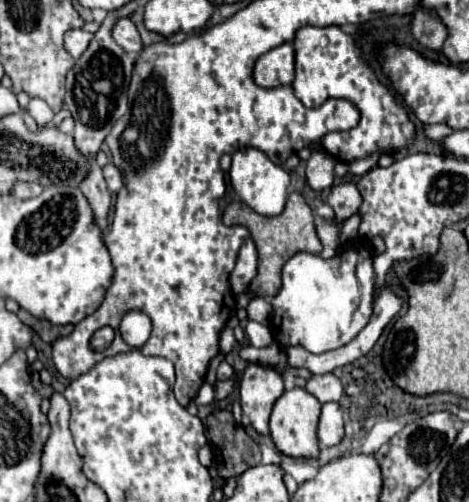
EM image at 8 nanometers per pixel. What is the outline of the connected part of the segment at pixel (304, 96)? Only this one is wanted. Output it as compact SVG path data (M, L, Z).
M302 27L292 45L296 51L296 77L292 87L294 95L306 107L320 107L326 99L336 97L354 103L360 111L360 121L352 131L328 133L322 139L322 147L334 159L350 163L376 151L398 151L414 143L416 125L410 121L406 107L396 101L390 89L378 81L374 69L364 61L354 35L344 33L340 27Z

